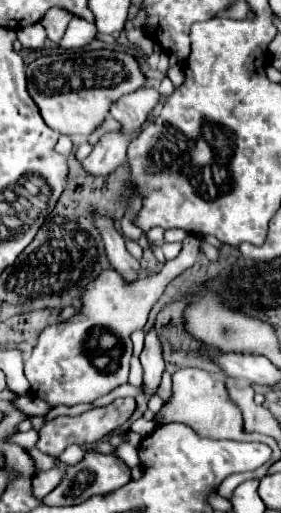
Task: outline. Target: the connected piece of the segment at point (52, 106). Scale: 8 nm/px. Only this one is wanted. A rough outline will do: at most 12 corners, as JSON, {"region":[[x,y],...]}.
{"region":[[114,49],[48,55],[28,93],[62,135],[90,135],[146,83]]}

